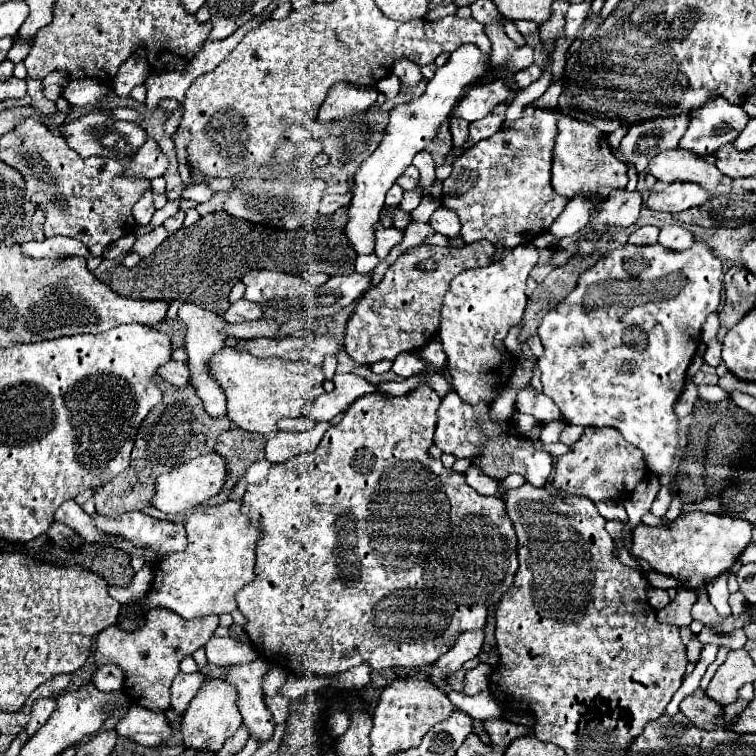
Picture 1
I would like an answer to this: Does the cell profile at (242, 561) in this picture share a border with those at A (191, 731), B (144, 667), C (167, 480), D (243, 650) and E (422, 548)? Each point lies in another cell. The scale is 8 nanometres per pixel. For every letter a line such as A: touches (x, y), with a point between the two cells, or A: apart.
A: apart
B: touches (177, 613)
C: touches (196, 508)
D: apart
E: touches (255, 551)

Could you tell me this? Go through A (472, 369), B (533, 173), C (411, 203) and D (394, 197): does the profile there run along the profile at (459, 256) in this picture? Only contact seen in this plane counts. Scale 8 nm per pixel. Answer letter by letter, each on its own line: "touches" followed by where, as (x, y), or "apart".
A: touches (447, 289)
B: touches (481, 240)
C: apart
D: apart

